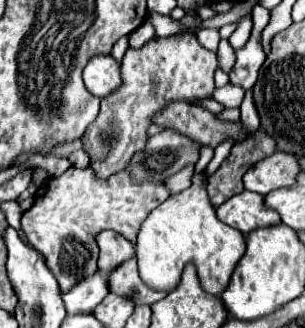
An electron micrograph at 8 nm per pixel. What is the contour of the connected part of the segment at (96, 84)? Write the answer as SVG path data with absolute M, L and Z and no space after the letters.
M93 56L83 70L83 82L91 94L103 98L121 82L117 62L111 56Z

